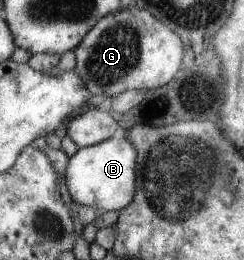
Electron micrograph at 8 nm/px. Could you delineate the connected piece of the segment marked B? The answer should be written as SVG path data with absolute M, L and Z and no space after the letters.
M118 133L102 142L79 147L65 166L65 185L71 200L93 210L120 211L132 202L135 191L136 149L131 142Z

